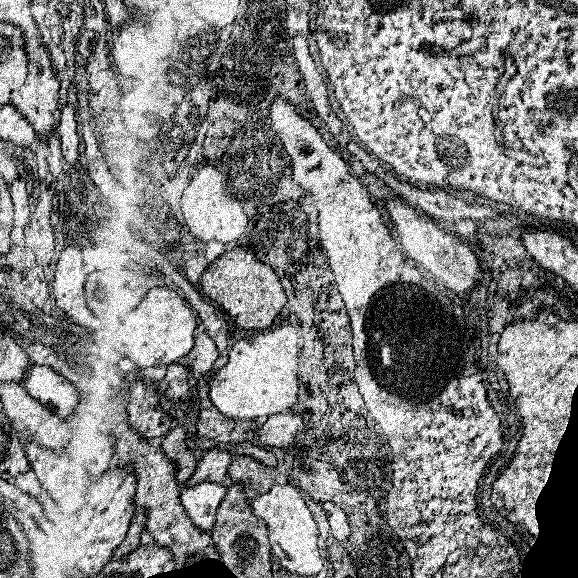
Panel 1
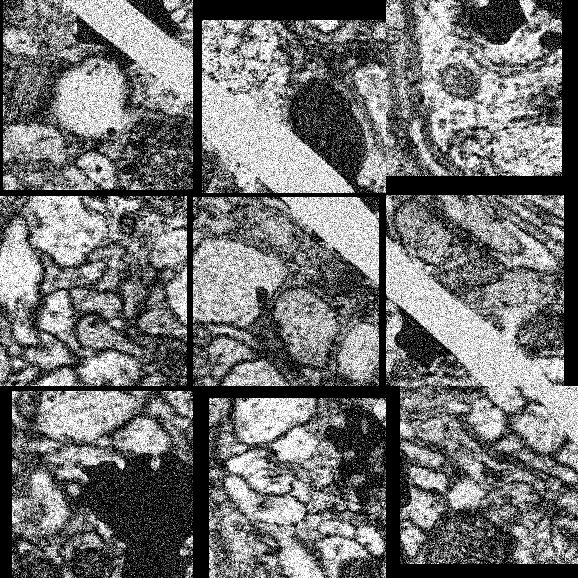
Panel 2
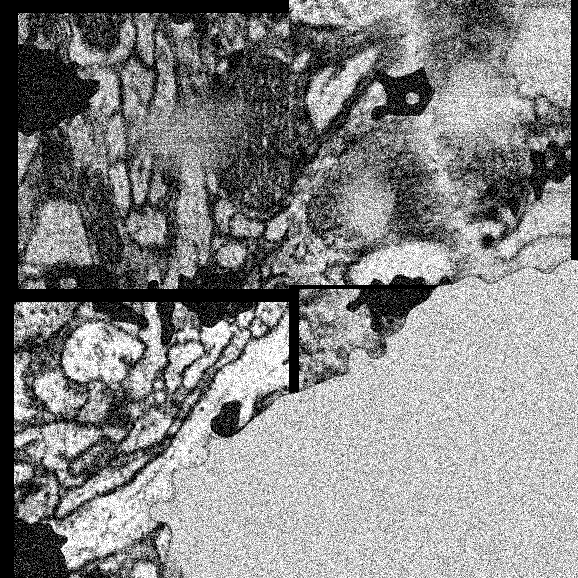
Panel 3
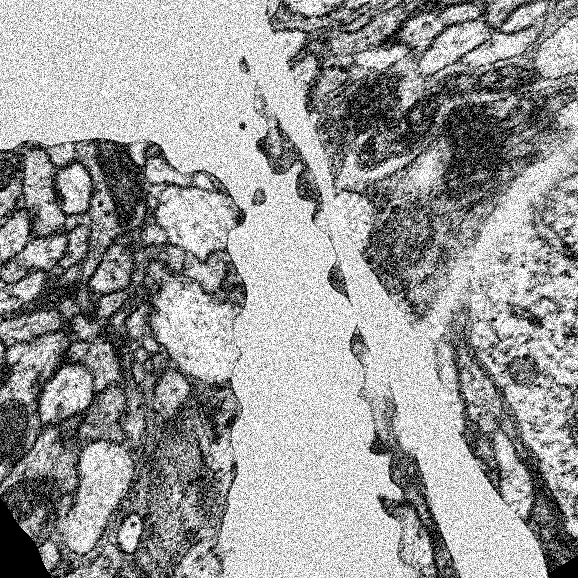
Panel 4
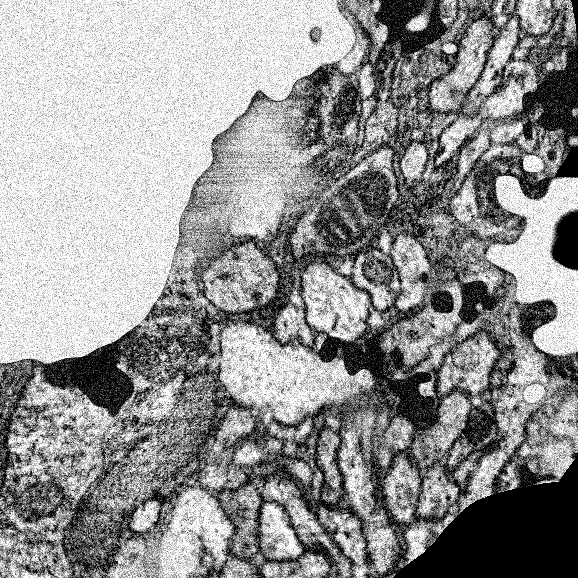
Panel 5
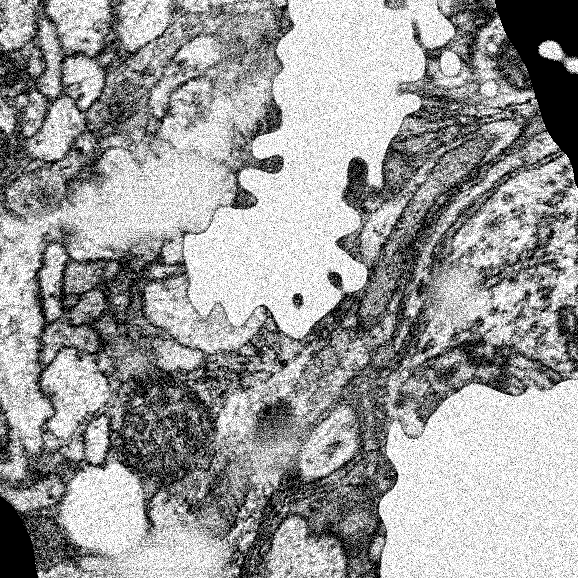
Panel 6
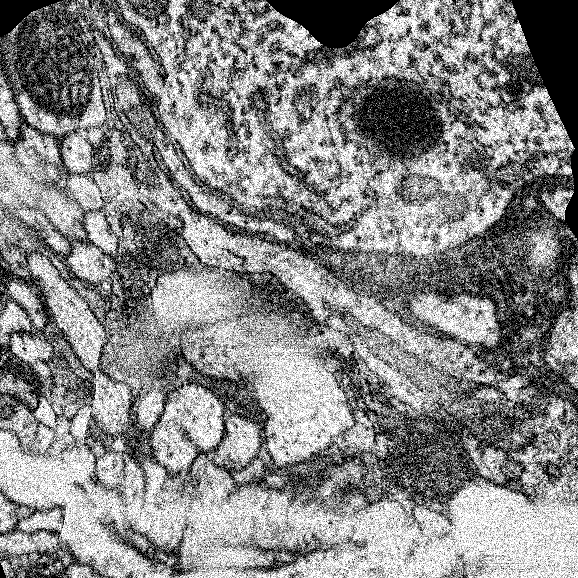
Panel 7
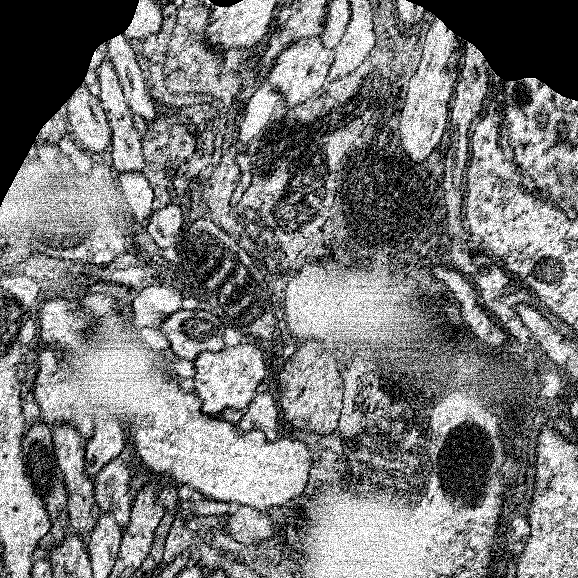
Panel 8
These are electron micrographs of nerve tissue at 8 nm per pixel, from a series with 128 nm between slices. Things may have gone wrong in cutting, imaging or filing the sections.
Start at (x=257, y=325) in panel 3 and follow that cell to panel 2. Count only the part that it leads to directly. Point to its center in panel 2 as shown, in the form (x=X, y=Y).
(x=348, y=530)

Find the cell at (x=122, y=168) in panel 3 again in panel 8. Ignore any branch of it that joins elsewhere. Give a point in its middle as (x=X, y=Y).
(x=301, y=66)

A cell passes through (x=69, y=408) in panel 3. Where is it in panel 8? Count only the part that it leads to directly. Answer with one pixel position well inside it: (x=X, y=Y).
(x=261, y=411)

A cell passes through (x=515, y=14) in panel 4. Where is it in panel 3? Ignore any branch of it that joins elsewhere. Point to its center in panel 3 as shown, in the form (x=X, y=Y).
(x=106, y=89)

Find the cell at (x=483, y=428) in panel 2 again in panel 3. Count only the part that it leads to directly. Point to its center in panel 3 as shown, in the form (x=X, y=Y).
(x=148, y=229)

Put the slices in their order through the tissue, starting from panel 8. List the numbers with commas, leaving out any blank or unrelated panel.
8, 5, 4, 1, 2, 6, 7, 3

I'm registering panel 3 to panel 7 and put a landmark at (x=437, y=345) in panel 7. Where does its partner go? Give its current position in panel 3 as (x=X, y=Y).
(x=395, y=67)

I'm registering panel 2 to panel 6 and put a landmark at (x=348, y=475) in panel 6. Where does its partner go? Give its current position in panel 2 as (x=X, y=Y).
(x=380, y=39)

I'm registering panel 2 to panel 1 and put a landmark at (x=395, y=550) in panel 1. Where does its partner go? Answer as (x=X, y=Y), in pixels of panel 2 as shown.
(x=98, y=97)

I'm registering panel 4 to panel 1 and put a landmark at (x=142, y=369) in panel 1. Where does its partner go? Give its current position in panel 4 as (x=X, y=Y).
(x=159, y=229)

